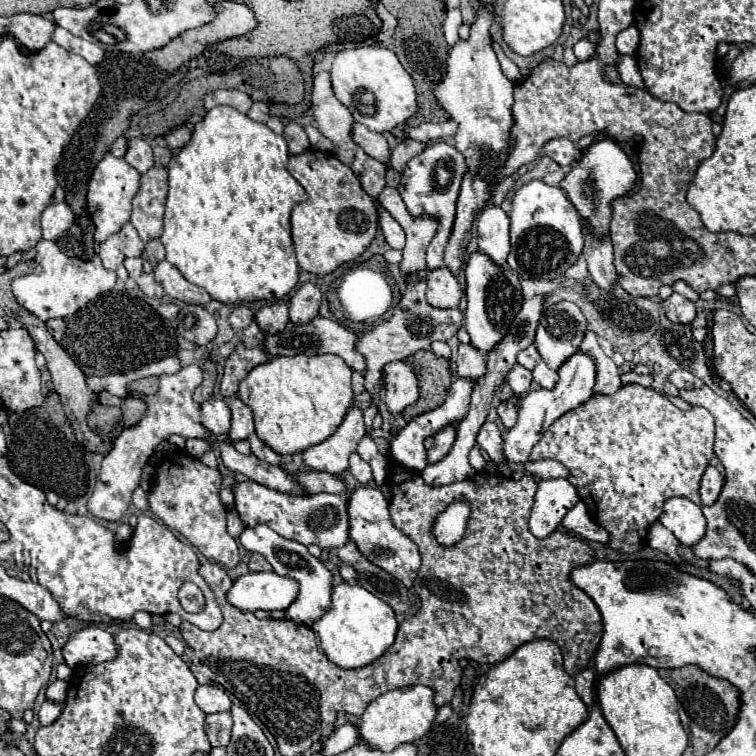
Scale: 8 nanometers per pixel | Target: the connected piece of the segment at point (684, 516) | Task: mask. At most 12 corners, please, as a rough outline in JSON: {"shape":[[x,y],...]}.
{"shape":[[669,498],[659,520],[683,546],[705,536],[705,516]]}

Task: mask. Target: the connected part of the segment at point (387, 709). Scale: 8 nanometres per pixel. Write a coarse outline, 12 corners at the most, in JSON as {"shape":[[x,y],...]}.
{"shape":[[427,686],[389,690],[365,708],[359,740],[391,752],[425,736]]}

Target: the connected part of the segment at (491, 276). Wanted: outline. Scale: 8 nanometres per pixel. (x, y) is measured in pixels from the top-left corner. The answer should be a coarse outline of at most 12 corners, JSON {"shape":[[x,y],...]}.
{"shape":[[469,256],[465,328],[485,354],[523,300],[519,278]]}

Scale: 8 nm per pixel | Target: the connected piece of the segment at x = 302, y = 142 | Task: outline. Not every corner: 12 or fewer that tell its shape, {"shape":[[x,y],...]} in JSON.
{"shape":[[289,122],[283,138],[289,154],[303,154],[309,150],[303,126]]}

